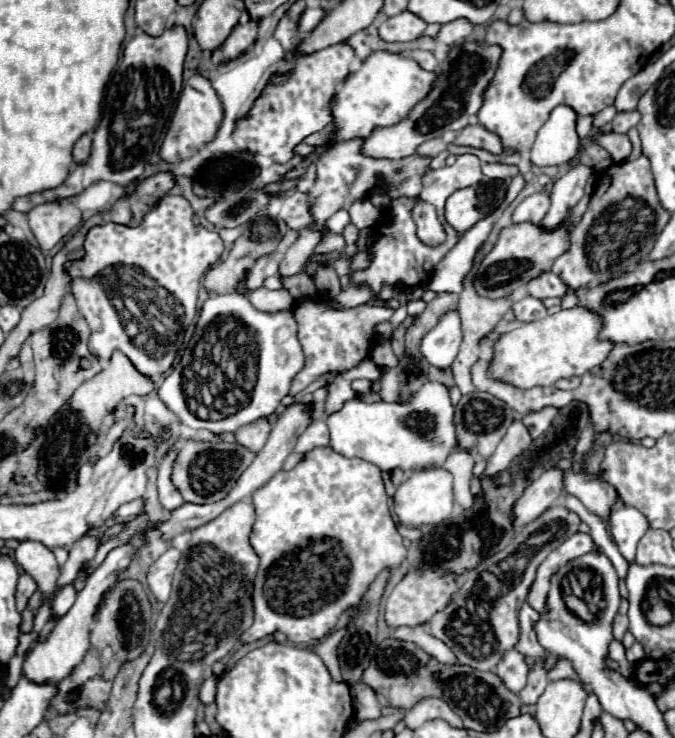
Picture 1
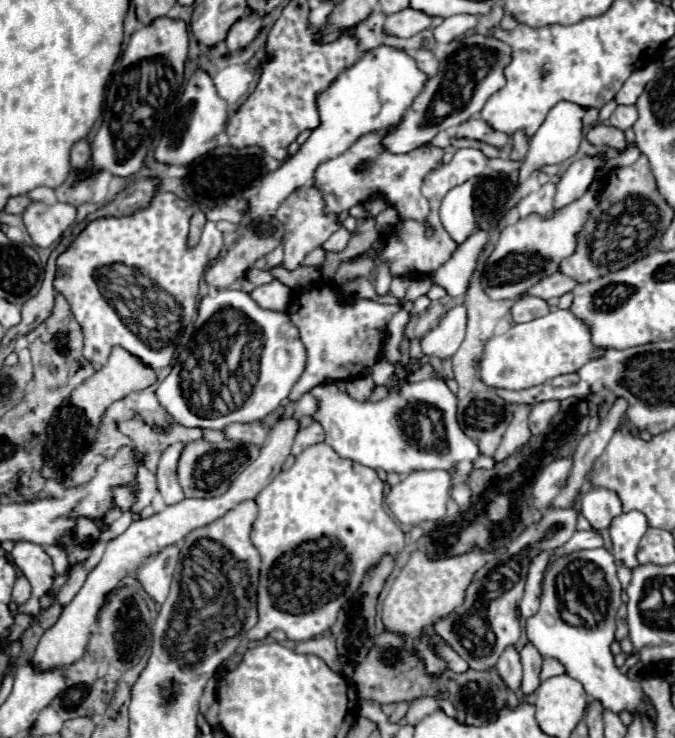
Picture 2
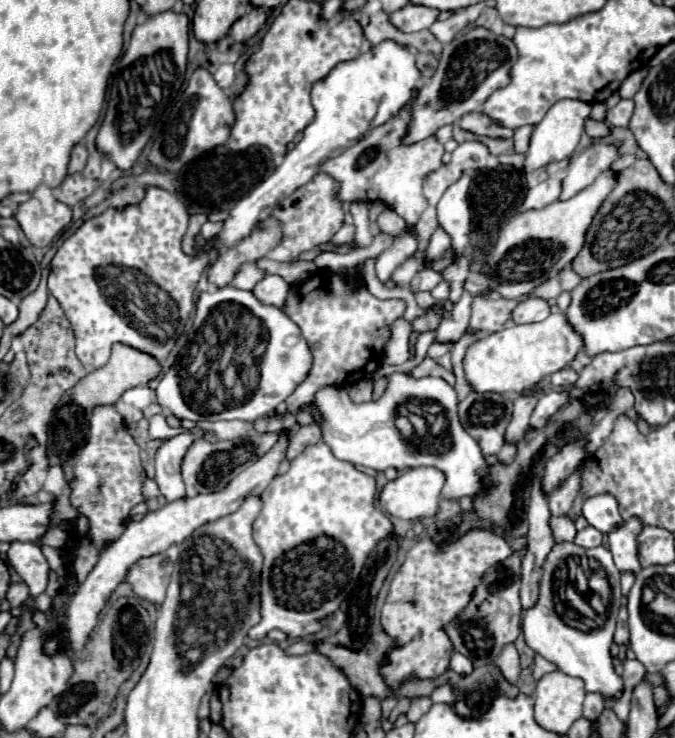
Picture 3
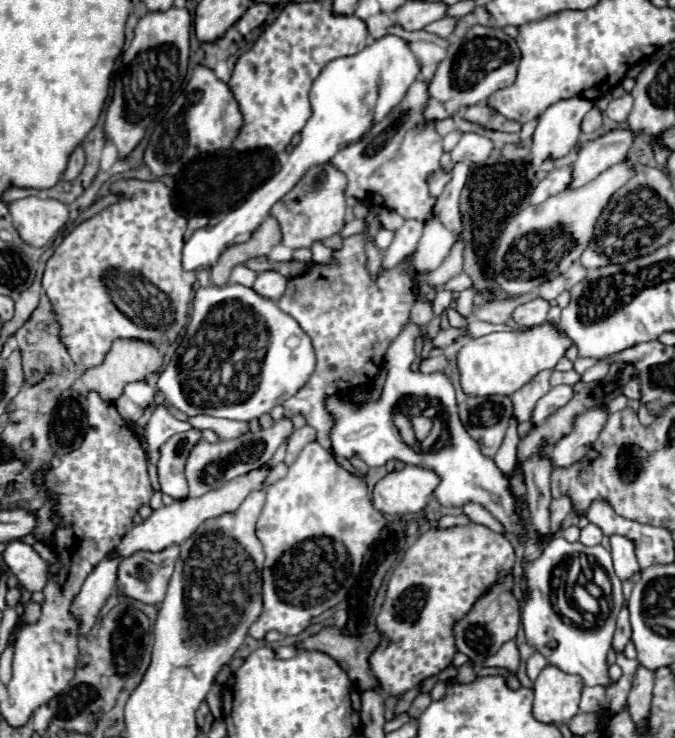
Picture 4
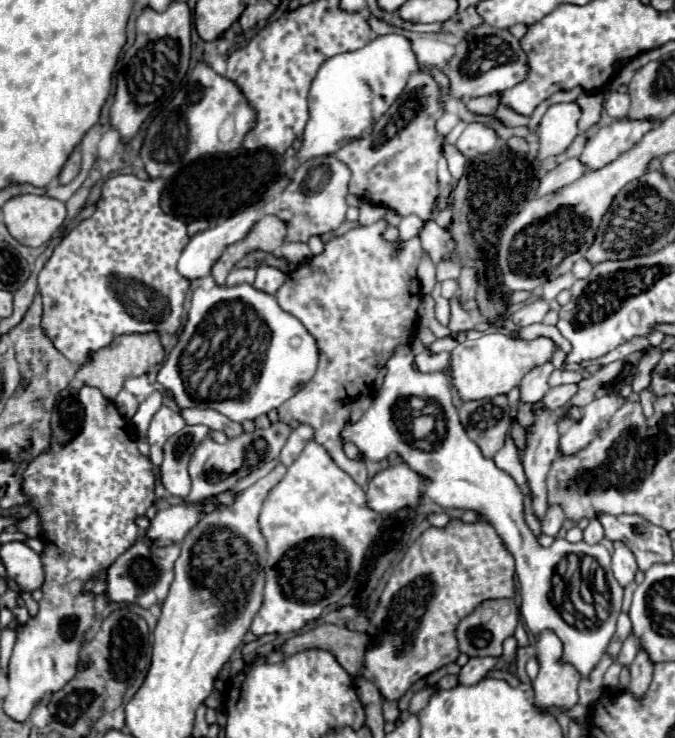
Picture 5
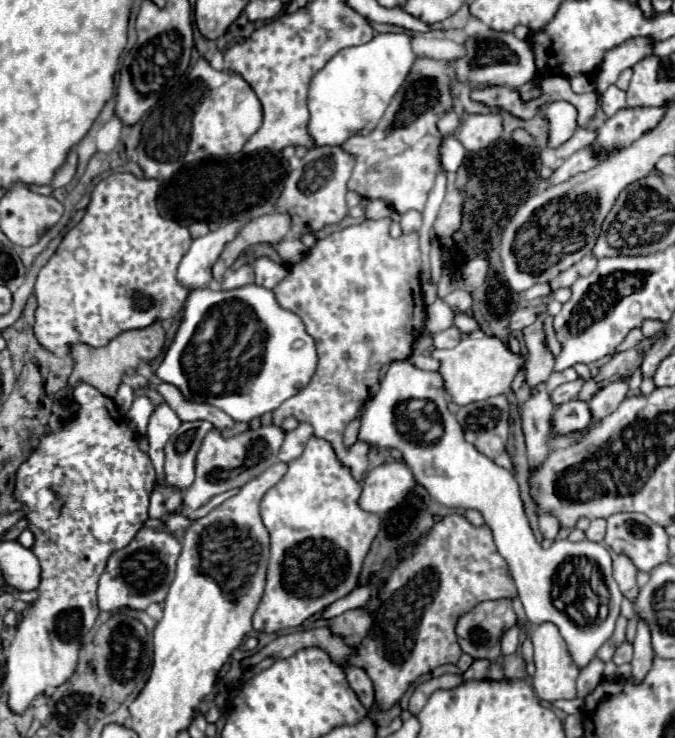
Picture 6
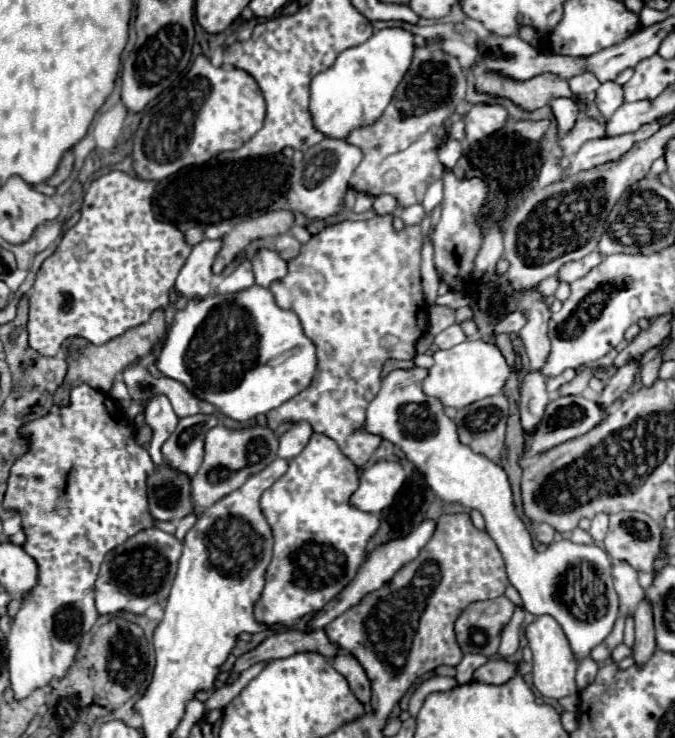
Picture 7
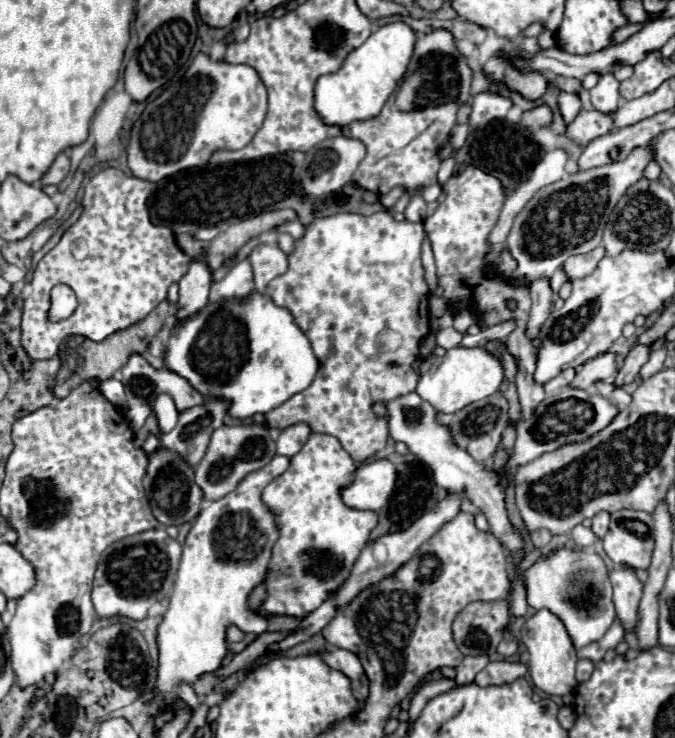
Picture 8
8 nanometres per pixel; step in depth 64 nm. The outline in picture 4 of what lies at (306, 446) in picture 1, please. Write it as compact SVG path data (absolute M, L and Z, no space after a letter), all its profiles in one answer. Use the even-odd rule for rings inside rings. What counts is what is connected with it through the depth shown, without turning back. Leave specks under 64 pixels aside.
M302 426L298 430L294 430L294 434L290 436L288 440L288 446L286 446L286 458L284 458L284 464L292 464L296 460L296 456L300 454L300 450L308 444L308 442L314 442L316 440L316 430L312 426Z

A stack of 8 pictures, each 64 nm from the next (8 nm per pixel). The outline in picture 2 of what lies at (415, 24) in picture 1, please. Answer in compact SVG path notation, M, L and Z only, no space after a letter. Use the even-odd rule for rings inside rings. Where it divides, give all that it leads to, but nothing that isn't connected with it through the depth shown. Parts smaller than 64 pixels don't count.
M404 8L386 18L386 32L400 38L410 38L426 28L430 28L432 16L424 16L424 12L416 12L414 8Z

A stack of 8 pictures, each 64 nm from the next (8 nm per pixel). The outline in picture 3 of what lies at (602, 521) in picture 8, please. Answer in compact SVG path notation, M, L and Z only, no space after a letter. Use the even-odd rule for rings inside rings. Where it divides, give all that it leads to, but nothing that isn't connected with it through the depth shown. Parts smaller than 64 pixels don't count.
M588 526L584 528L582 532L578 532L574 544L578 546L584 546L584 548L592 548L592 546L600 546L602 544L602 532L596 530L594 526Z

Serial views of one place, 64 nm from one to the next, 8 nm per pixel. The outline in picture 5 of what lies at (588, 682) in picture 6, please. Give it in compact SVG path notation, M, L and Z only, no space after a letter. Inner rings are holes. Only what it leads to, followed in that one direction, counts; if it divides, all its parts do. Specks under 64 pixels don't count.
M602 656L600 664L592 670L592 676L586 676L586 678L580 680L580 684L578 684L578 696L580 696L580 704L584 704L586 708L590 708L590 704L600 698L600 694L604 690L602 676L608 670L610 664L612 664L612 658L610 656Z

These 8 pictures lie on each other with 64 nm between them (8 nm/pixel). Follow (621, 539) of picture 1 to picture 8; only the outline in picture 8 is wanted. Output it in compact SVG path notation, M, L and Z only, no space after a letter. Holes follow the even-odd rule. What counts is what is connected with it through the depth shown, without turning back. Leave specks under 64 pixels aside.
M618 568L610 572L610 582L614 588L614 608L620 622L624 622L624 630L636 632L636 616L638 602L642 596L642 582L636 578L632 568Z

